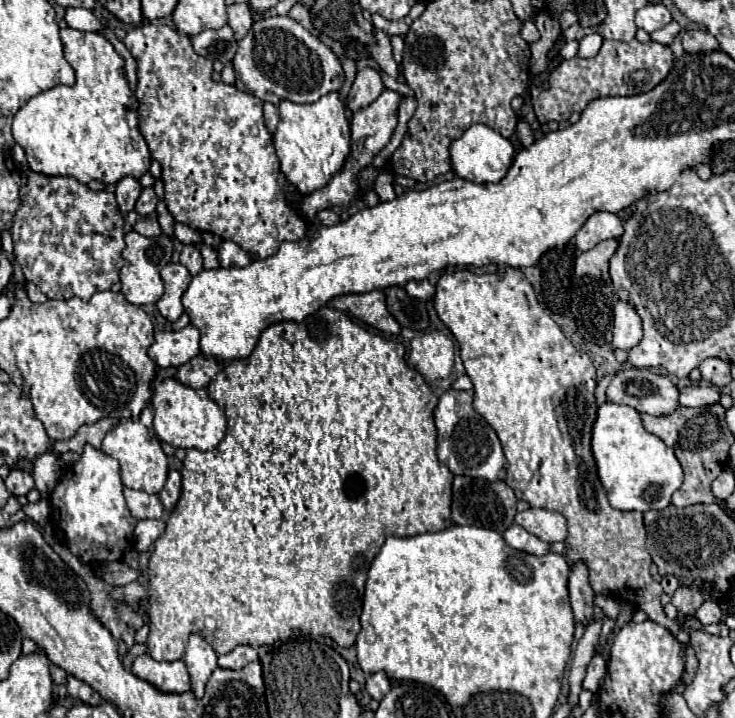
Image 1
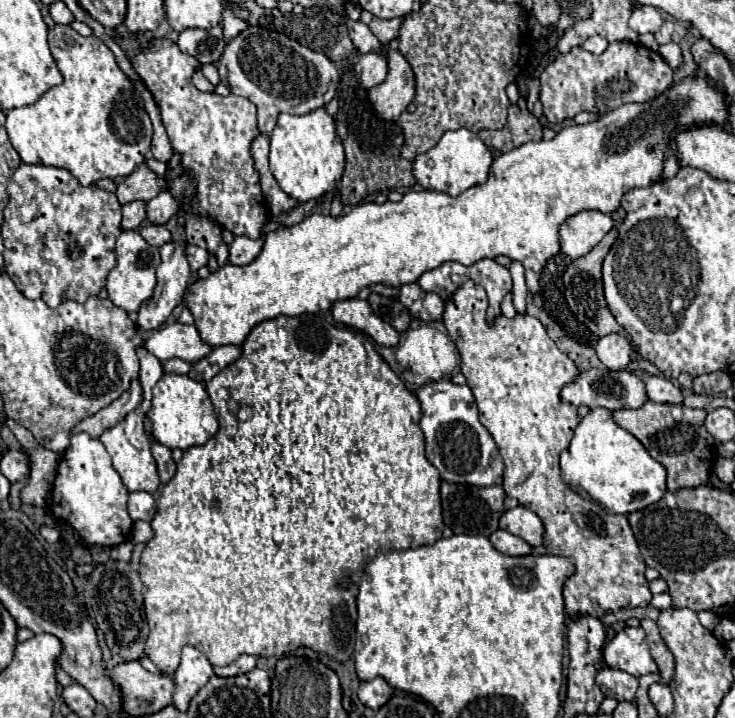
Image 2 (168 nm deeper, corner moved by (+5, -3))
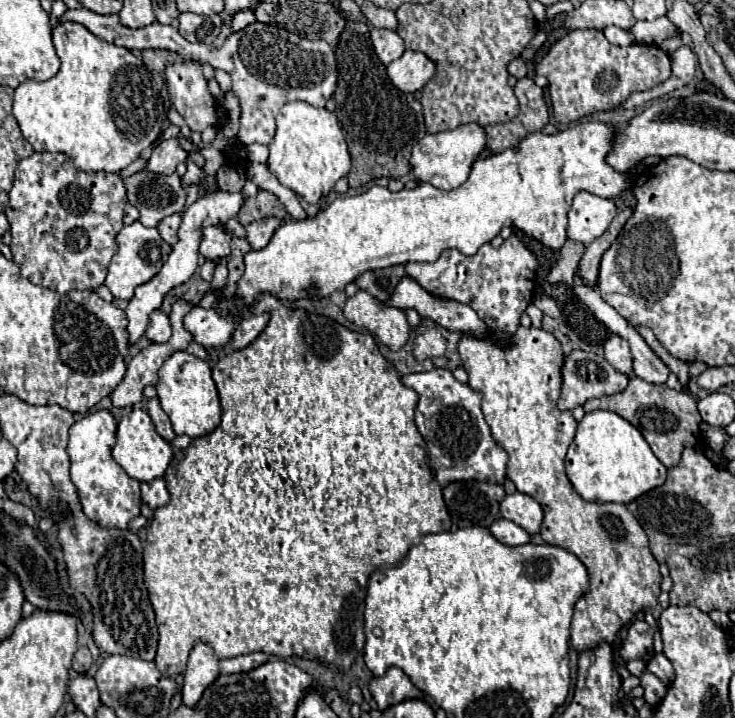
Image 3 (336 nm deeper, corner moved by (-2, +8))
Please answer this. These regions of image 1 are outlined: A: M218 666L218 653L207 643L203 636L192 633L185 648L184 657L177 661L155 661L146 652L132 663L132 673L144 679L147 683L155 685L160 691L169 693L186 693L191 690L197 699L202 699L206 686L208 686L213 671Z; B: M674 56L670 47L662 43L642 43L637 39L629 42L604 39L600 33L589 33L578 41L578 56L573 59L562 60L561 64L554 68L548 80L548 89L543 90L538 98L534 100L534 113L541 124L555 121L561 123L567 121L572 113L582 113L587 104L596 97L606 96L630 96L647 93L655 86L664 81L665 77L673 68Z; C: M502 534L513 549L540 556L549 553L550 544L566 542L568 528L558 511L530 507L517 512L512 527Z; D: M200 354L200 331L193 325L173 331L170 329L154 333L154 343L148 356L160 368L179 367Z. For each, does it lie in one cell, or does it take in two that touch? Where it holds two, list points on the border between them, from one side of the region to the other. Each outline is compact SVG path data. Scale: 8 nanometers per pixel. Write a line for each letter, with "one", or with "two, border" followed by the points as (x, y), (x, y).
A: two, border (182, 659), (188, 673), (191, 689)
B: two, border (604, 39), (593, 56), (578, 56)
C: two, border (514, 524), (520, 524), (549, 544)
D: one

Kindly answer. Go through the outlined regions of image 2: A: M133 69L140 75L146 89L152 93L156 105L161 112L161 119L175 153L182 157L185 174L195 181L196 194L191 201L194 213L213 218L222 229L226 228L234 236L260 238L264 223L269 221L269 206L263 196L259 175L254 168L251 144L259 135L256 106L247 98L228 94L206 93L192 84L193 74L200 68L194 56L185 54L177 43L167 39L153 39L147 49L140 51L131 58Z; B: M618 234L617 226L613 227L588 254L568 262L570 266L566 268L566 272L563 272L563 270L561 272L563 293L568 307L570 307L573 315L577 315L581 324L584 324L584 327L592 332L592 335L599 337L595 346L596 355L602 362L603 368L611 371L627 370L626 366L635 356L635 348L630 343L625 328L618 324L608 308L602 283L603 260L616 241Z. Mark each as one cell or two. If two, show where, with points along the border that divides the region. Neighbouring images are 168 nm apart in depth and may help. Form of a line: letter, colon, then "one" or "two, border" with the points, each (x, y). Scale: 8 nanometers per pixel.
A: one
B: two, border (599, 337), (609, 332), (618, 332), (627, 337)

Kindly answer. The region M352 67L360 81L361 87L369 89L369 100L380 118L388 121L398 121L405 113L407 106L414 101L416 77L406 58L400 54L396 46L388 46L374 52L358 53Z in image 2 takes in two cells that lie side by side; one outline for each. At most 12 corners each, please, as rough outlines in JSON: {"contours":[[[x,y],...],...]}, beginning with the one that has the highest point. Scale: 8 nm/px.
{"contours":[[[396,46],[388,75],[369,89],[380,118],[398,121],[414,101],[416,77]],[[387,49],[358,53],[352,67],[361,87],[388,75]]]}

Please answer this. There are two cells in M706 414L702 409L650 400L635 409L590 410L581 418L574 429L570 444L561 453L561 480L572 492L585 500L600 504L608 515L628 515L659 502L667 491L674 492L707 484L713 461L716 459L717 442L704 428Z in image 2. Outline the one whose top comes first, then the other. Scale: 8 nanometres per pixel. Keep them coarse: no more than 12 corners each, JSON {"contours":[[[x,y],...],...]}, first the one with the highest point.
{"contours":[[[646,400],[612,411],[664,466],[667,491],[708,483],[702,409]],[[612,411],[581,418],[561,480],[608,515],[667,492],[664,466]]]}

